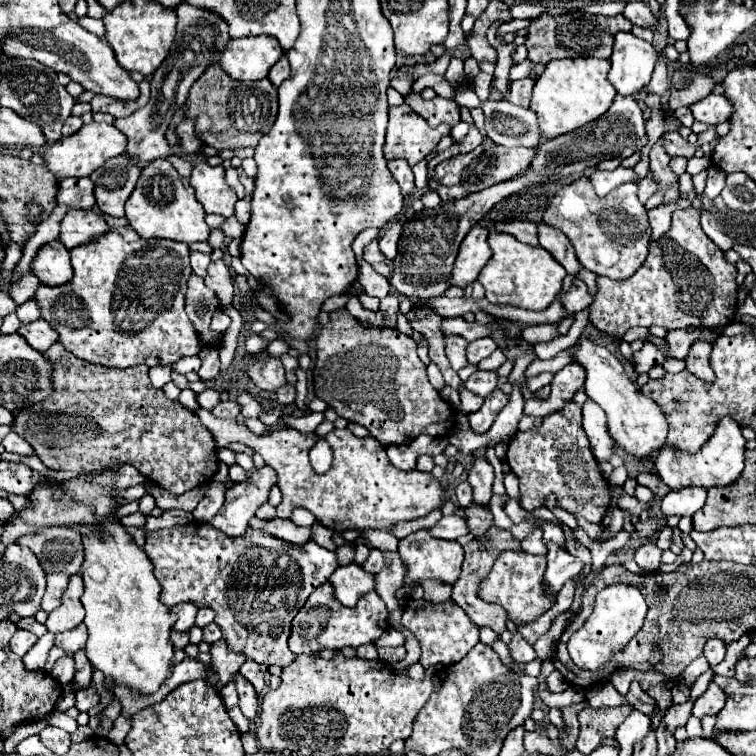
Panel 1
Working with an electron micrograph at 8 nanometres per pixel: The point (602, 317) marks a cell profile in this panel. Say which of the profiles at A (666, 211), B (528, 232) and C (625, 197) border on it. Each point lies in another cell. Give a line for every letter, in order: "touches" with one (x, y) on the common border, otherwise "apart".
A: touches (670, 222)
B: apart
C: touches (633, 273)

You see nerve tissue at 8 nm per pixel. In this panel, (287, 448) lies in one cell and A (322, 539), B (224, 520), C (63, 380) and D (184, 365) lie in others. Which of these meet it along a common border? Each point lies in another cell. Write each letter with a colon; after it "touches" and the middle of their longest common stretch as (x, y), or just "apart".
A: touches (324, 525)
B: touches (274, 471)
C: touches (207, 428)
D: apart

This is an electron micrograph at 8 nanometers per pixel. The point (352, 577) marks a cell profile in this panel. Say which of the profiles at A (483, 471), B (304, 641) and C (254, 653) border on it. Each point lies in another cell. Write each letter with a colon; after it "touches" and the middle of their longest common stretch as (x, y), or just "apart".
A: apart
B: touches (340, 602)
C: touches (332, 573)

